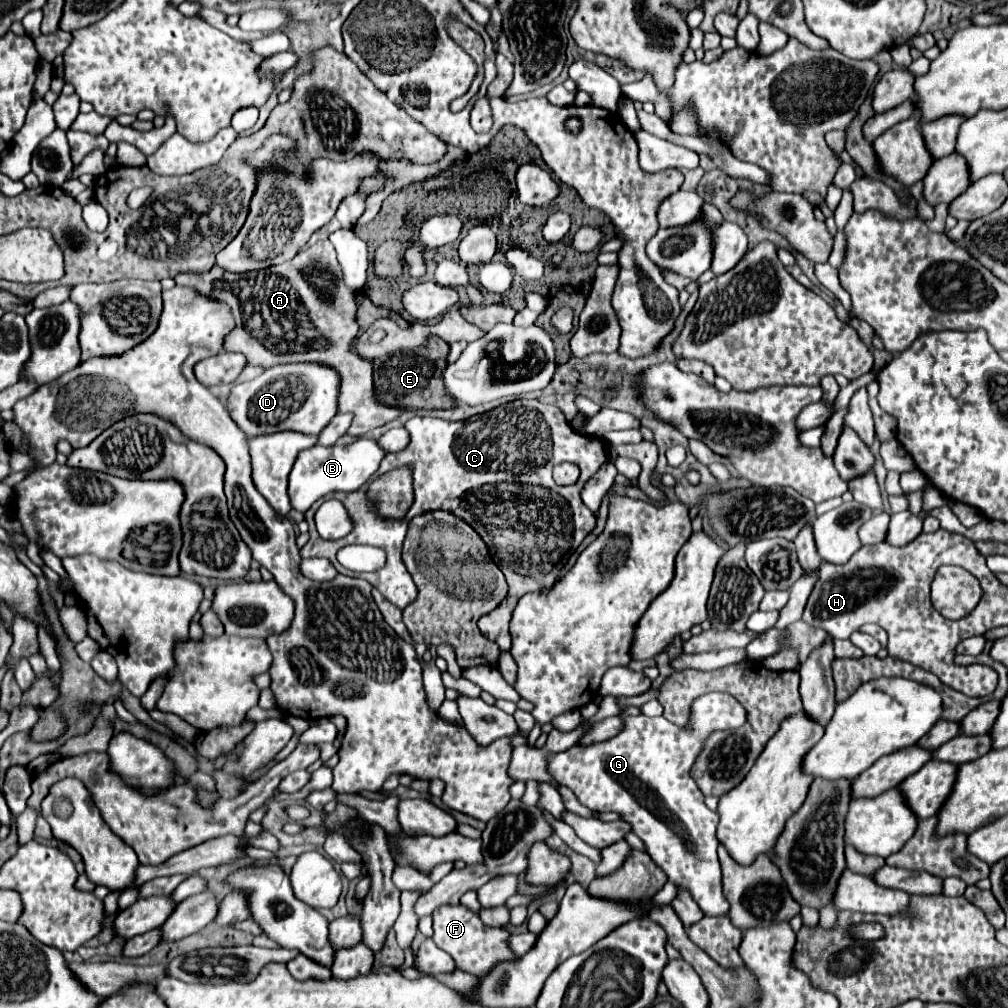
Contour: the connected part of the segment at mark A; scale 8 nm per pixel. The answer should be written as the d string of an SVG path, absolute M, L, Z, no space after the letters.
M328 239L302 249L294 259L276 267L248 271L248 273L228 273L228 271L222 271L220 267L212 267L208 273L180 273L176 275L176 285L192 287L194 291L200 291L200 295L208 299L228 303L234 315L236 327L224 337L224 351L246 355L248 365L258 365L262 369L268 369L282 363L324 363L326 367L332 367L340 375L338 413L354 415L348 435L364 437L368 431L390 423L402 413L400 409L380 405L374 399L372 363L352 351L352 345L358 333L358 323L354 321L354 315L356 315L354 291L344 285L342 269L336 261L336 251Z

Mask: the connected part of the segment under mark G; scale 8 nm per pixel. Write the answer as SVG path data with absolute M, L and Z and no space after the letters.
M712 691L706 695L700 695L692 701L690 707L690 721L686 727L678 727L664 717L628 717L624 715L624 729L614 735L612 739L606 739L604 743L592 743L592 745L574 745L562 753L548 755L548 773L560 783L570 787L578 801L594 811L616 811L622 815L624 821L632 825L632 831L646 843L648 855L654 859L654 863L668 875L668 881L680 885L682 889L690 891L698 907L704 911L704 915L726 915L728 913L728 901L722 895L722 881L720 881L720 863L718 863L718 839L716 839L716 827L718 827L718 813L710 811L704 805L704 795L690 777L690 769L696 763L700 751L704 749L704 743L712 731L724 731L724 729L738 729L746 723L748 713L738 703L738 699L732 699L732 695L722 691Z

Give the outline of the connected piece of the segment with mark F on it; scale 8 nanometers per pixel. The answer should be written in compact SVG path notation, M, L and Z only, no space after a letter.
M462 905L456 907L440 907L434 911L434 935L432 941L444 949L456 961L456 967L472 973L472 975L486 975L496 963L500 961L514 961L516 955L508 949L508 931L488 927L480 921L478 915L464 909Z

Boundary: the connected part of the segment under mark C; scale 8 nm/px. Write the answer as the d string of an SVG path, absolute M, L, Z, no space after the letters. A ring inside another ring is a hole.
M516 399L512 403L506 403L506 405L500 405L492 411L486 411L482 415L474 415L466 421L458 421L458 423L448 423L448 421L442 421L442 419L436 419L436 417L412 417L406 421L406 431L410 433L410 443L404 451L398 451L398 453L392 453L392 455L386 455L380 463L380 469L374 477L390 471L390 469L396 469L396 467L402 467L402 465L412 465L414 467L414 503L410 507L410 511L406 513L404 519L380 519L376 517L374 511L370 511L366 507L366 499L364 499L364 491L366 487L360 487L360 491L354 491L352 495L344 493L344 491L336 491L332 493L334 499L342 501L350 519L352 519L352 531L338 539L338 541L328 541L328 539L322 539L314 527L314 513L316 509L324 503L324 499L316 501L306 513L306 521L310 525L310 541L300 549L302 557L308 559L308 557L326 557L328 561L332 561L332 565L338 569L338 573L342 575L354 575L354 577L362 577L366 579L372 587L376 587L390 603L394 603L396 607L404 609L408 603L412 603L412 599L416 597L416 585L410 577L410 573L406 571L404 563L402 563L402 541L404 541L404 535L406 535L406 527L408 523L416 517L416 515L422 515L422 513L428 513L428 511L436 511L436 509L442 509L442 511L448 511L460 519L466 519L466 523L484 539L492 559L496 559L500 571L504 573L506 581L508 581L508 595L504 599L504 603L500 603L500 607L496 607L494 611L490 611L488 615L482 615L480 621L478 621L478 627L482 631L482 635L486 635L488 639L496 641L500 649L510 649L510 631L508 631L508 623L510 623L510 615L512 615L512 609L516 607L518 599L528 593L528 591L540 591L540 589L548 589L552 587L552 583L556 581L558 577L558 571L560 567L568 561L568 557L578 549L578 545L582 543L582 539L594 529L596 525L596 517L594 513L582 505L580 501L580 491L582 487L586 485L586 481L590 479L590 475L594 475L601 465L607 460L607 454L605 450L605 444L602 440L596 437L590 437L588 441L585 441L584 434L573 434L576 432L573 427L566 420L565 416L560 422L560 409L555 405L540 403L538 399ZM562 461L572 461L576 463L578 467L584 463L582 467L582 475L580 479L574 483L574 485L568 485L568 487L558 487L552 479L552 467L556 463L562 463ZM510 481L516 481L516 483L526 483L526 489L522 491L514 491L514 487L506 487L506 493L512 495L508 499L502 499L502 487L478 487L478 485L492 485L492 483L510 483ZM350 543L364 543L364 545L374 545L374 547L380 547L386 551L386 565L384 569L378 569L374 573L350 573L348 569L344 569L338 561L336 561L336 553L338 549L342 549L344 545L350 545Z

